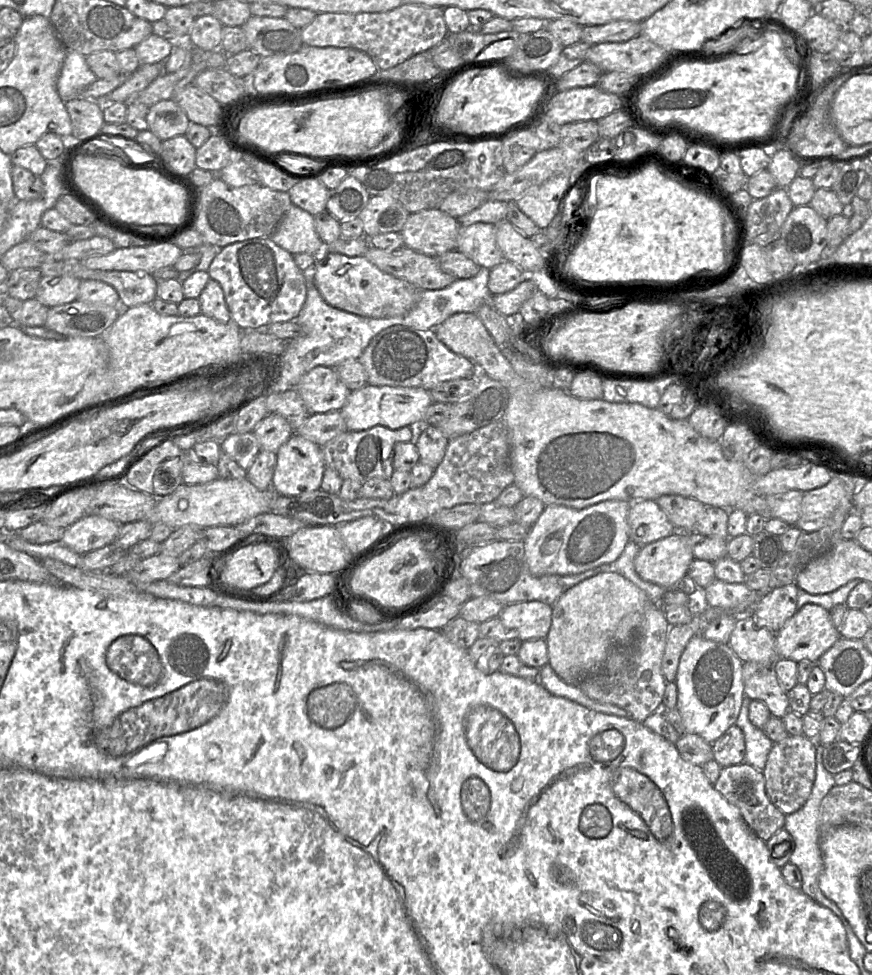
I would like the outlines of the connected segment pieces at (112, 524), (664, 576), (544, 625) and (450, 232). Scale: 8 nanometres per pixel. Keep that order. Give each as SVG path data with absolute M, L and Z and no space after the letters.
M86 515L65 529L61 542L79 555L111 544L123 524L98 515Z
M675 529L675 533L641 546L634 560L637 574L666 590L674 588L694 560L688 533Z
M540 601L512 603L505 605L498 617L522 642L545 640L552 623L552 606Z
M432 208L410 213L400 233L406 247L438 257L456 249L460 228L456 218Z

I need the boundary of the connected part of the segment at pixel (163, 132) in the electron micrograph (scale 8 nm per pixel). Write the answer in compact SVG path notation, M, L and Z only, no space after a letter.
M174 99L161 100L149 107L148 129L161 141L185 135L191 122Z

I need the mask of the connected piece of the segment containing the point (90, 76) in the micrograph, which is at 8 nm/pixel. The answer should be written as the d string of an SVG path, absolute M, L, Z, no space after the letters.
M67 50L57 80L57 90L62 100L66 103L80 97L82 90L96 80L96 75L86 62L86 56Z

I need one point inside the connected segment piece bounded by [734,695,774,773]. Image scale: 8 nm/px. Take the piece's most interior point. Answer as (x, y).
(757, 745)

